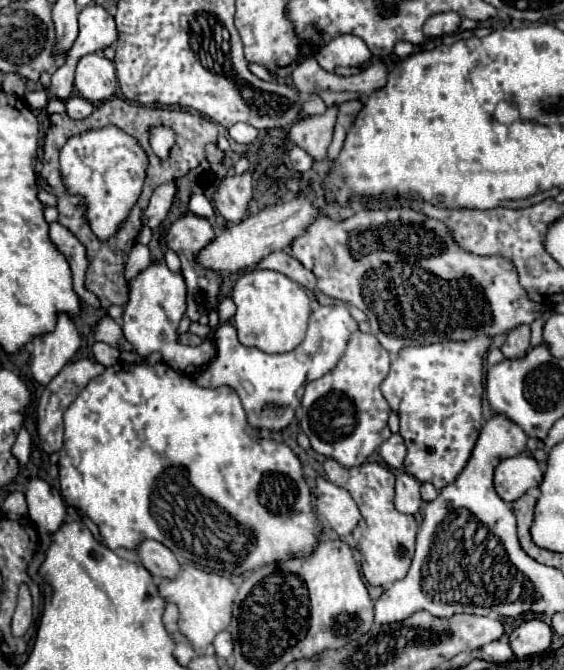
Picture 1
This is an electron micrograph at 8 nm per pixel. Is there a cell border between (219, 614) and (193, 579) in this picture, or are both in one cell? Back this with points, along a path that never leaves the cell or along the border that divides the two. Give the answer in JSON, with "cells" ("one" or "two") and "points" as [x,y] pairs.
{"cells":"one","points":[[197,602]]}

